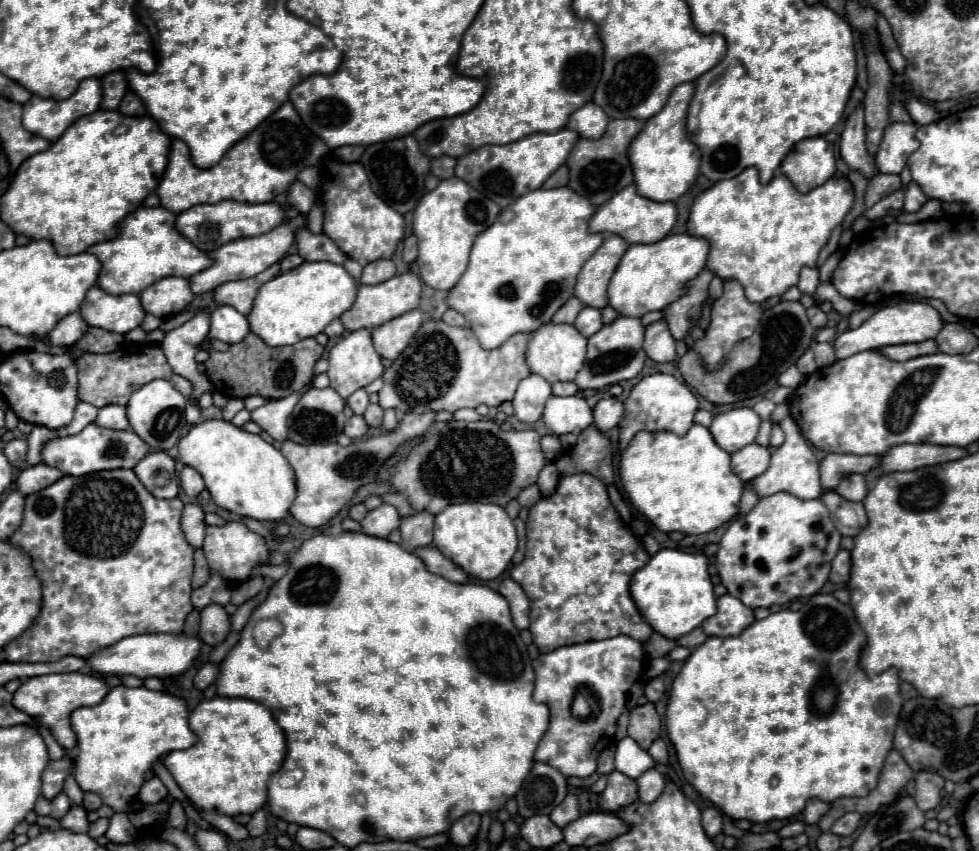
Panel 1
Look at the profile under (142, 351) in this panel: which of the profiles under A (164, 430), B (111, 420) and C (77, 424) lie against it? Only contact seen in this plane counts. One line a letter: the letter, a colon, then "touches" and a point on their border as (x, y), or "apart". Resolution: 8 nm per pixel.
A: touches (145, 384)
B: touches (111, 404)
C: touches (90, 403)

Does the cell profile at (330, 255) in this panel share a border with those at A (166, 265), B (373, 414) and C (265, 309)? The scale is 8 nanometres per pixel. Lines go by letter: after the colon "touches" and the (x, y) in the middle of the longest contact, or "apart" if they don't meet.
A: apart
B: apart
C: touches (323, 260)

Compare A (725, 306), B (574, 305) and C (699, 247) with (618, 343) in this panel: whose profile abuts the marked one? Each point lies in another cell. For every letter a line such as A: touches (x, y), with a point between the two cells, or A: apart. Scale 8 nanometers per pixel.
A: apart
B: apart
C: touches (629, 316)

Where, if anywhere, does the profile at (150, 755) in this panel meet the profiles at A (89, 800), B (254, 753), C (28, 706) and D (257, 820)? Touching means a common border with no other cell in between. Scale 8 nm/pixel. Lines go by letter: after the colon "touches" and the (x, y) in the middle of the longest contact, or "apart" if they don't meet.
A: touches (96, 793)
B: touches (192, 732)
C: touches (77, 708)
D: apart

